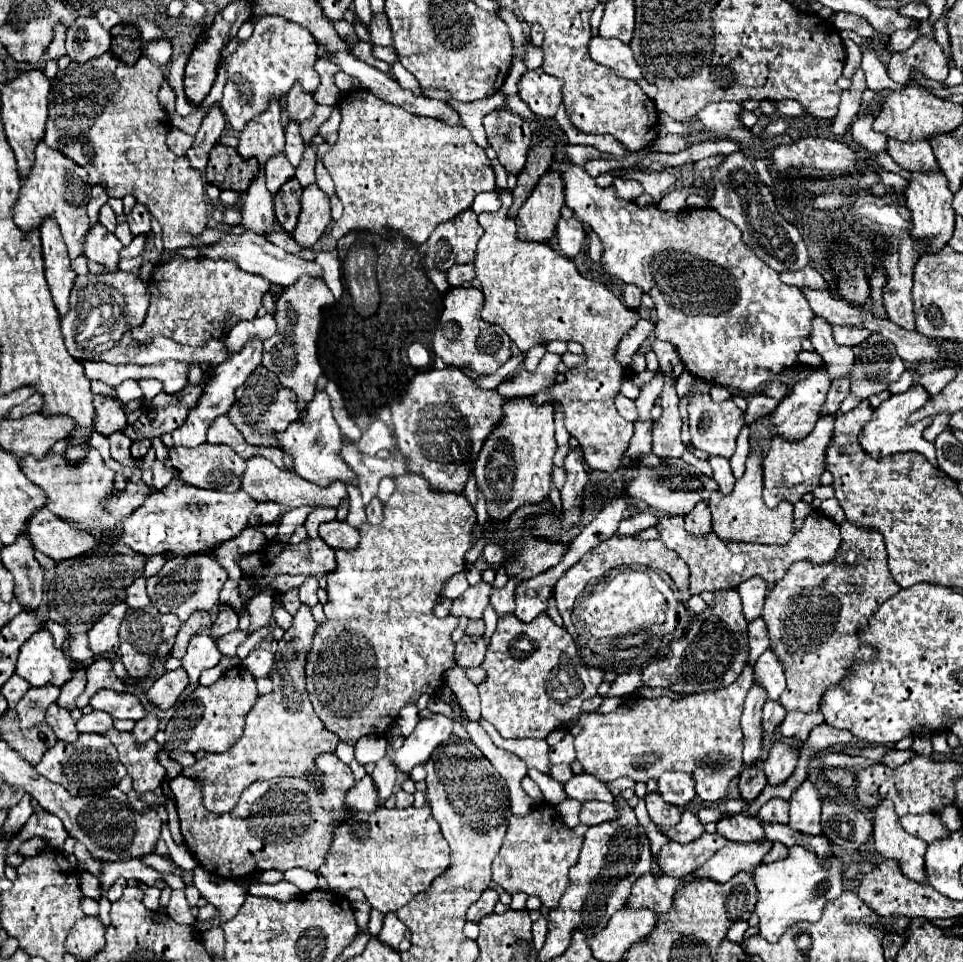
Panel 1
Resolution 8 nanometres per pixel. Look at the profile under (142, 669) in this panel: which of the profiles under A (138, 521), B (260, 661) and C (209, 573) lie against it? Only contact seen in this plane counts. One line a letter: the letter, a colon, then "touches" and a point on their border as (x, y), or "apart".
A: apart
B: apart
C: touches (166, 612)

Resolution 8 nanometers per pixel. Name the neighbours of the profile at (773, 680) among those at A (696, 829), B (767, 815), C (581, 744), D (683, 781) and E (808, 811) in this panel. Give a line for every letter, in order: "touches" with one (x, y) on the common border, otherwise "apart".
A: apart
B: apart
C: touches (752, 674)
D: apart
E: apart

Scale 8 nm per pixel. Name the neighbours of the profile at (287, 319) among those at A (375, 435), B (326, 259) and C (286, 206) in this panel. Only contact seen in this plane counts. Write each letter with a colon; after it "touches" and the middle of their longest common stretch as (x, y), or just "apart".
A: apart
B: touches (329, 288)
C: apart

